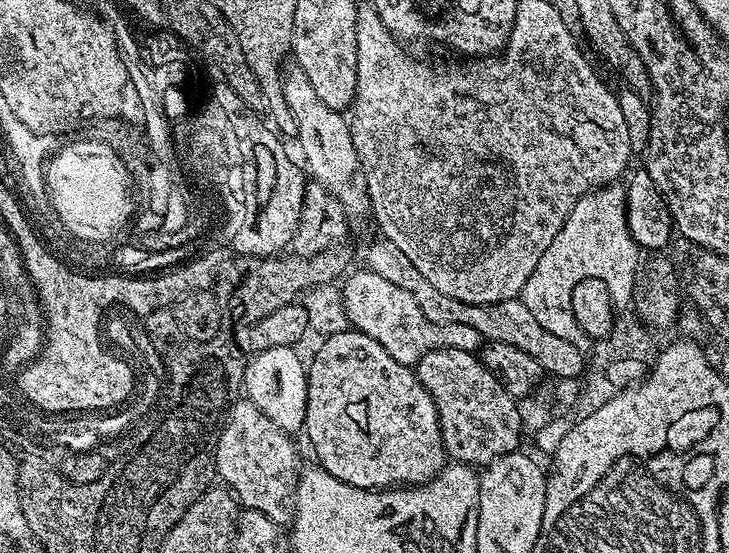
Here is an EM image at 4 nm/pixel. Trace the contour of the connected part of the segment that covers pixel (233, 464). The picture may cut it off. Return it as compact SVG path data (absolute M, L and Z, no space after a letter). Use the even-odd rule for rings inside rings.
M241 398L237 404L235 401L229 407L216 447L216 475L222 481L223 487L227 488L244 508L258 510L281 526L287 525L294 515L296 484L300 481L302 471L300 456L296 453L296 444L292 440L295 439L274 422L270 422L270 418L266 418L266 414L258 410L258 406L254 406L251 400Z

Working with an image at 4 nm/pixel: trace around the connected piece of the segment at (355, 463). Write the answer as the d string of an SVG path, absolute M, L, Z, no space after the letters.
M355 330L323 337L321 344L324 345L317 350L312 364L310 360L307 365L308 397L306 398L306 418L302 429L303 435L308 435L308 440L312 443L312 448L316 451L317 458L320 459L317 460L319 467L325 468L330 474L334 474L334 478L338 478L350 486L369 490L387 490L393 486L424 484L427 480L431 480L432 477L436 476L446 463L444 439L440 429L438 410L434 406L434 398L430 398L426 386L422 386L422 382L418 382L415 371L409 365L402 362L394 362L394 358L390 358L390 354L386 354L386 350L382 350L382 346L378 346L378 342L374 342L374 338Z

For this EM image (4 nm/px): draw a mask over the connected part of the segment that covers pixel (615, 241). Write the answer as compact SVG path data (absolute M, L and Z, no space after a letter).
M620 182L605 184L603 188L594 188L570 210L562 230L546 246L546 254L538 258L534 274L526 278L526 286L520 291L526 310L538 318L541 326L546 326L550 334L566 338L574 346L587 349L590 338L578 326L572 313L572 291L582 278L598 278L606 282L610 298L617 309L633 303L637 289L637 277L642 268L641 247L636 244L628 229L628 206L625 185Z

